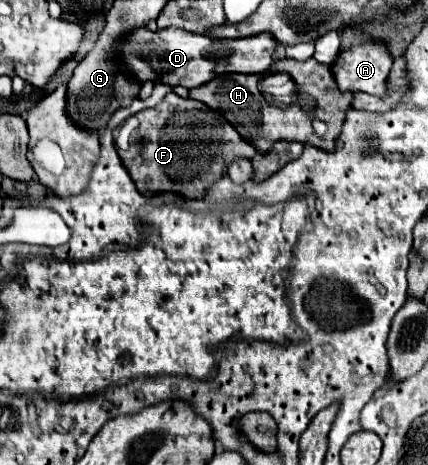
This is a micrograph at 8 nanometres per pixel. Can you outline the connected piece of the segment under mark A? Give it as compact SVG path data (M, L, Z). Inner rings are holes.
M365 39L357 47L341 51L331 71L341 91L365 91L383 97L391 63L391 53L383 43Z

